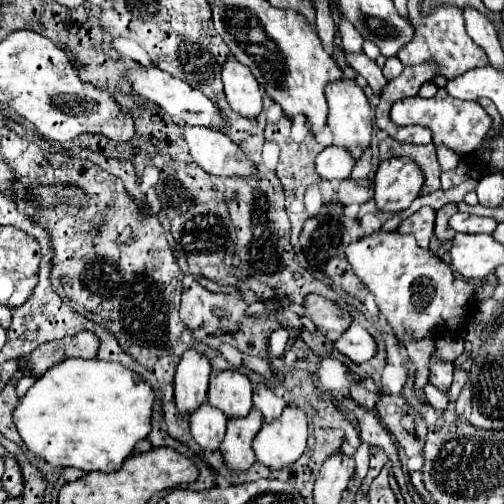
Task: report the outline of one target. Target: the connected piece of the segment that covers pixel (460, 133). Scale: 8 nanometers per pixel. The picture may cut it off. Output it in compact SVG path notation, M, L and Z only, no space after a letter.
M440 88L438 94L434 98L428 98L428 100L420 98L420 96L398 100L392 106L390 116L400 126L420 124L420 126L430 128L432 134L434 134L434 144L436 146L446 144L458 156L468 156L468 158L472 158L476 154L476 148L482 146L482 140L490 130L490 116L484 112L484 108L480 104L466 102L466 100L456 100L444 88Z

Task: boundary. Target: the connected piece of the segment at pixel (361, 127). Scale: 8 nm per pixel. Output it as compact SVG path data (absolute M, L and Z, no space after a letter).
M340 78L336 82L326 84L326 100L330 106L328 128L334 134L334 144L350 150L352 156L358 160L364 148L370 146L370 138L372 138L372 108L368 104L368 98L364 96L364 88L358 86L356 80Z

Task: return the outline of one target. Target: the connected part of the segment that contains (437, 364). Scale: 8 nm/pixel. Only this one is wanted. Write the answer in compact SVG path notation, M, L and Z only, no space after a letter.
M436 358L430 360L430 384L438 386L440 390L448 390L450 384L452 384L452 372L454 372L454 366L452 364L444 364Z

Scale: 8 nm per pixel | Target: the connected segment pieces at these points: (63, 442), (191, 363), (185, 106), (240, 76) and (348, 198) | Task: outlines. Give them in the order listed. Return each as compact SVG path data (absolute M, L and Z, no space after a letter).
M66 360L20 398L14 424L30 452L52 466L74 466L84 472L114 472L132 456L138 440L152 430L154 390L130 368L106 360Z
M190 348L180 358L174 376L174 398L180 414L192 414L204 400L212 366L206 354Z
M142 68L142 70L132 70L126 74L132 88L142 96L148 98L152 102L156 102L164 112L168 112L176 122L184 122L190 126L204 126L216 132L226 132L226 118L224 112L206 96L202 94L202 90L192 88L188 82L170 76L164 70L158 68Z
M228 58L222 66L222 82L226 100L234 112L254 118L262 110L262 94L258 80L248 70L248 66L240 64L236 58Z
M342 180L340 182L340 190L338 190L338 200L348 206L348 204L362 204L372 200L374 188L370 180Z

